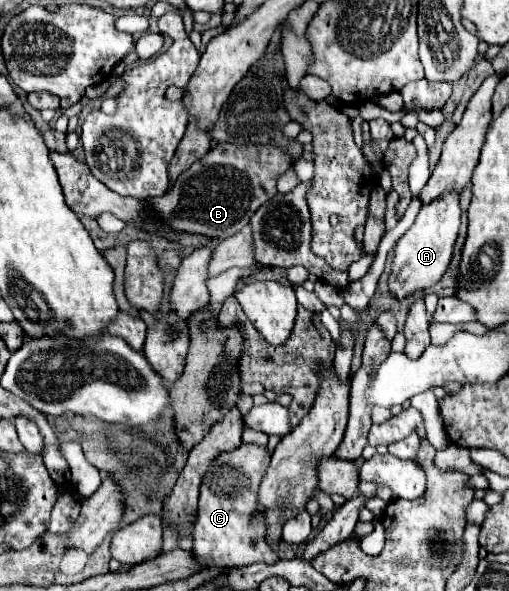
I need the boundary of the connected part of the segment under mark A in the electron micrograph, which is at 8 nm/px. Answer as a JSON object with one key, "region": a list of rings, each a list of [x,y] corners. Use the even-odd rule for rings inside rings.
{"region":[[[443,195],[443,199],[437,199],[435,203],[421,207],[411,229],[395,245],[395,255],[389,275],[391,295],[395,295],[397,299],[409,297],[417,291],[429,289],[443,277],[453,255],[453,245],[459,233],[459,225],[461,225],[459,195]]]}

